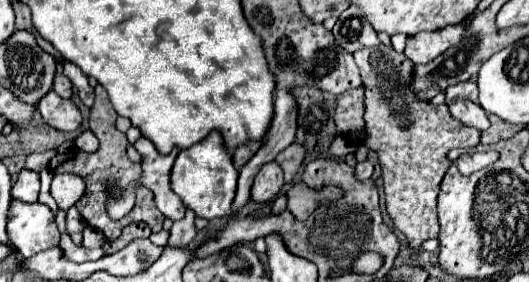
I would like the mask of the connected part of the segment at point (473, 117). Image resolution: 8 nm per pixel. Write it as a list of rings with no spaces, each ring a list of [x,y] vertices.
[[[453,99],[449,103],[449,111],[457,121],[461,121],[467,127],[473,127],[479,131],[485,131],[489,127],[489,119],[485,115],[485,109],[481,109],[479,105],[475,105],[467,99]]]

